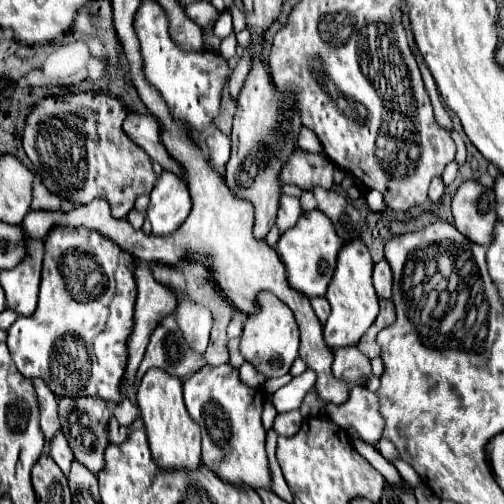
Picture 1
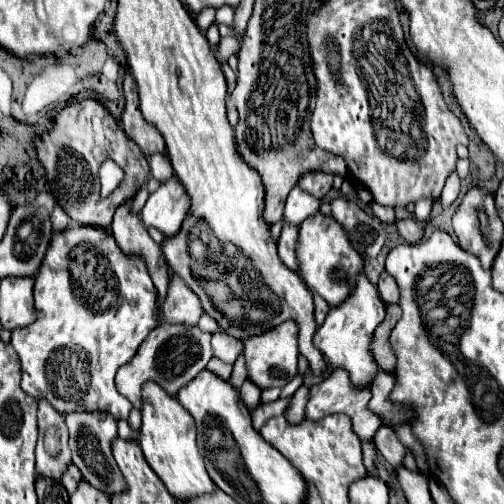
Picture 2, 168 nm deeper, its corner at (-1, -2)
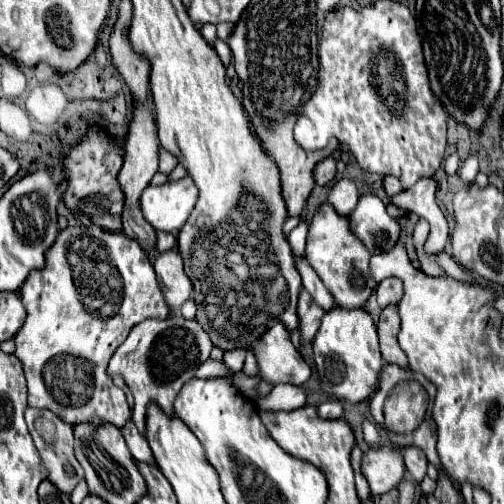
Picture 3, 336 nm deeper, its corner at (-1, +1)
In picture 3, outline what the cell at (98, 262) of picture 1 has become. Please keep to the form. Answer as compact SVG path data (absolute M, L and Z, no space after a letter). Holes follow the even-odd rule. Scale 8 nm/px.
M80 225L62 229L56 243L46 253L46 265L42 269L30 271L28 279L20 287L18 293L28 317L14 337L14 355L22 361L24 367L28 405L52 409L54 415L72 425L90 423L98 427L110 423L122 429L130 421L130 407L122 389L112 385L110 375L106 373L106 365L136 323L148 317L166 319L170 311L160 291L152 261L136 239L130 239L124 233L104 231L100 227L98 237L88 237L84 233L86 227Z

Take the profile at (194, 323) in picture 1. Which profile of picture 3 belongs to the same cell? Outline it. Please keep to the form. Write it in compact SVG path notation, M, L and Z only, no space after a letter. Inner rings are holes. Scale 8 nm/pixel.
M178 249L164 251L156 257L154 269L162 287L162 293L166 297L166 303L170 305L172 313L180 311L180 305L192 295L192 283L184 271L184 263Z

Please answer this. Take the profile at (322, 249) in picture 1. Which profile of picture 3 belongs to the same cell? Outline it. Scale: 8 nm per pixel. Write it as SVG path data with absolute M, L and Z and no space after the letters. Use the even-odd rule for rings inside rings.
M324 203L312 219L306 241L306 259L330 289L338 307L360 309L378 285L378 281L368 271L370 251L360 243L360 239L356 239L356 235L352 235L348 217L338 215L330 203Z

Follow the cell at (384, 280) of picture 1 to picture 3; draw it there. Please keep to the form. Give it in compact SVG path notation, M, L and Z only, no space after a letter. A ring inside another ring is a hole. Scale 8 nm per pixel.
M388 277L388 279L380 281L380 285L376 289L376 297L378 297L380 307L396 305L402 299L402 281L396 277Z

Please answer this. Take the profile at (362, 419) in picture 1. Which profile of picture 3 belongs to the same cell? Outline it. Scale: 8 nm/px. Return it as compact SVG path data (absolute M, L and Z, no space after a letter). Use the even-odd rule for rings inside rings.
M404 447L404 461L406 461L406 469L408 469L410 477L420 483L426 477L426 465L428 465L428 459L422 453L422 449Z

